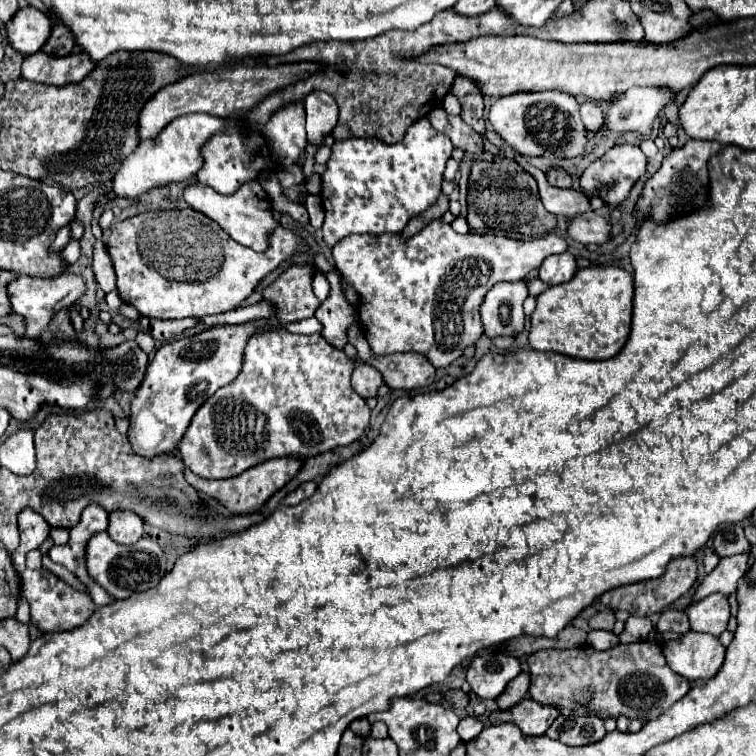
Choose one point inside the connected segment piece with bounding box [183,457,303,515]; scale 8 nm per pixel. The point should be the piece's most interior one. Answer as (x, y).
(247, 492)

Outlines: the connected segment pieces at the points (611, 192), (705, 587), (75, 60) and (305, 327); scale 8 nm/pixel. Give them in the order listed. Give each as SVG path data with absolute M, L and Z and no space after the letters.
M615 145L603 157L593 161L581 175L581 191L587 195L599 195L607 205L619 205L627 199L631 187L639 177L643 177L647 167L647 157L637 145Z
M739 553L733 557L723 557L719 565L703 579L703 583L697 587L693 601L699 601L711 593L723 593L731 595L737 591L737 581L745 575L749 567L749 553Z
M37 51L27 55L21 67L21 75L33 83L47 85L69 85L79 83L93 71L95 63L83 51L73 51L65 57L47 55L45 51Z
M309 317L305 321L299 321L299 323L289 323L289 327L285 327L289 333L301 333L301 335L313 335L313 333L321 333L323 325L315 319L315 317Z

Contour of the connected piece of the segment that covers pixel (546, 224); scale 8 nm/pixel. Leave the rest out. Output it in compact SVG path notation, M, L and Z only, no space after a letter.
M493 157L491 161L475 161L469 177L469 227L471 231L515 231L527 237L541 237L557 225L557 217L549 213L539 197L535 179L513 159Z

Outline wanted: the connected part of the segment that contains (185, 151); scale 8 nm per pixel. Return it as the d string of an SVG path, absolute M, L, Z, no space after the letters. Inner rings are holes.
M183 115L181 119L173 119L173 123L169 123L169 127L165 127L157 137L145 139L137 145L137 149L127 155L121 171L115 175L113 179L113 189L107 191L97 205L115 199L115 197L137 197L147 193L151 187L159 187L159 185L167 185L171 181L183 181L193 177L201 165L203 159L199 155L201 145L215 133L221 133L223 127L223 119L217 119L213 115Z

